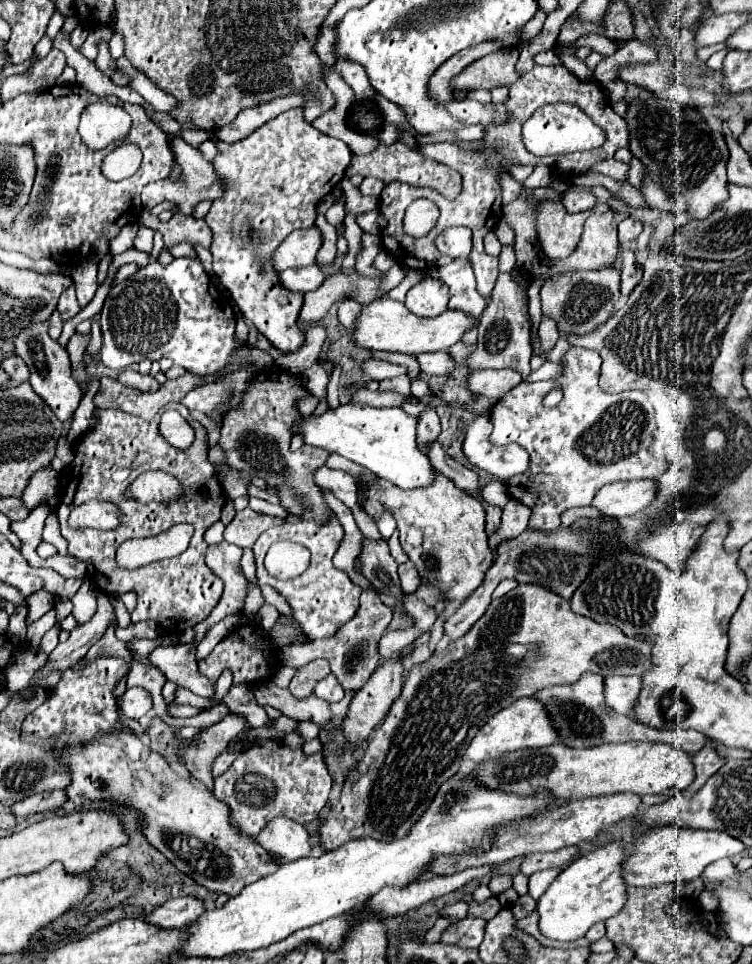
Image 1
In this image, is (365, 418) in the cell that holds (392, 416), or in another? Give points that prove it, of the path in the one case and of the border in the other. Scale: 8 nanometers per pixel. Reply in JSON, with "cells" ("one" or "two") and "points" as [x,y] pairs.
{"cells":"one","points":[[379,423]]}

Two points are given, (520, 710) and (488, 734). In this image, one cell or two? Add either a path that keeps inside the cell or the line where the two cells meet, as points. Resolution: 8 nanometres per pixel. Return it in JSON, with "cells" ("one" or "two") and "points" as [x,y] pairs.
{"cells":"one","points":[[507,723]]}

